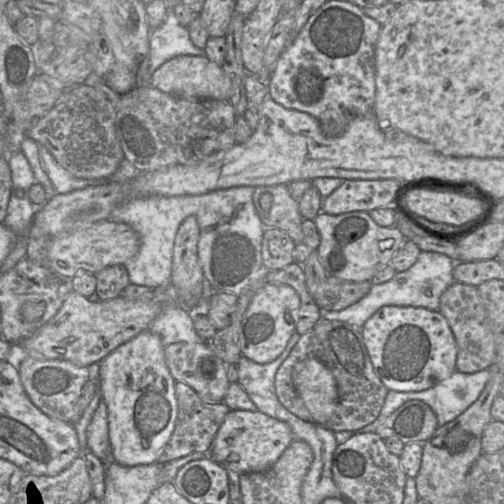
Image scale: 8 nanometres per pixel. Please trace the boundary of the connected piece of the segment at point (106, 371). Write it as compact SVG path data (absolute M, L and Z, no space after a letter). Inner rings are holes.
M149 329L123 343L100 363L99 390L108 413L112 461L122 466L157 462L178 416L175 383L165 360L161 337Z

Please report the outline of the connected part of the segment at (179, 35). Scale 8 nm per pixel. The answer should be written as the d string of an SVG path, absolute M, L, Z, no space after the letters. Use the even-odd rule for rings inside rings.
M169 10L164 22L150 33L148 74L151 77L166 61L181 55L205 56L205 52L194 46L187 27L180 25Z

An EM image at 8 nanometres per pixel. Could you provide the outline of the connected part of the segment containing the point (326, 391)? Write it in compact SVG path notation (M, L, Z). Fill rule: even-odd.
M316 358L298 362L292 371L293 385L304 405L313 417L313 423L324 426L333 415L338 404L337 383L330 369Z

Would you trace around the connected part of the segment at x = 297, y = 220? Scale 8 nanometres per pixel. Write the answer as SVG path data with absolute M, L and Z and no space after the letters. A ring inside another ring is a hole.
M287 184L256 186L253 203L265 228L281 229L296 244L303 242L303 217L300 214L299 203L291 196Z

